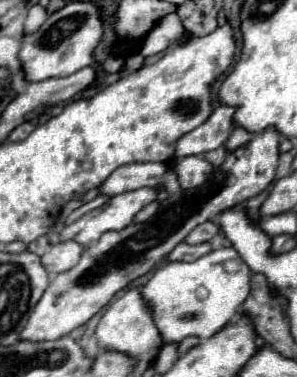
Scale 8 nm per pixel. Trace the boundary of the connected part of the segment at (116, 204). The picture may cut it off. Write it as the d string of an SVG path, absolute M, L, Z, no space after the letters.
M136 189L120 193L112 197L104 207L86 213L72 225L66 225L60 235L62 239L98 239L106 231L128 227L134 221L134 215L154 199L154 189Z

